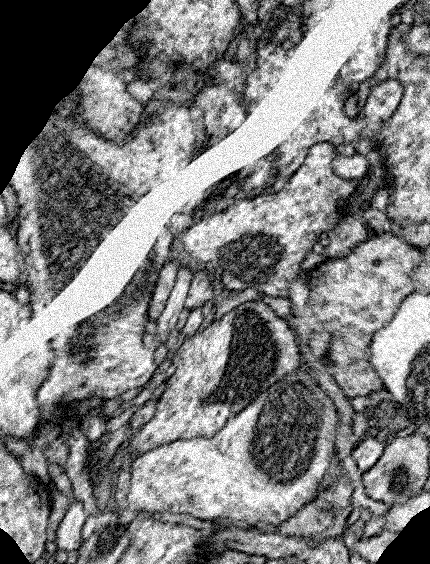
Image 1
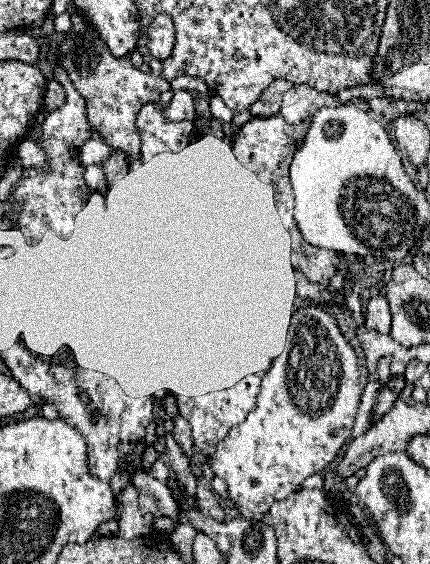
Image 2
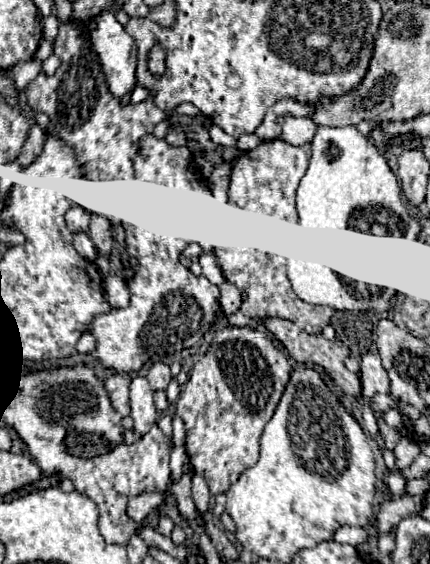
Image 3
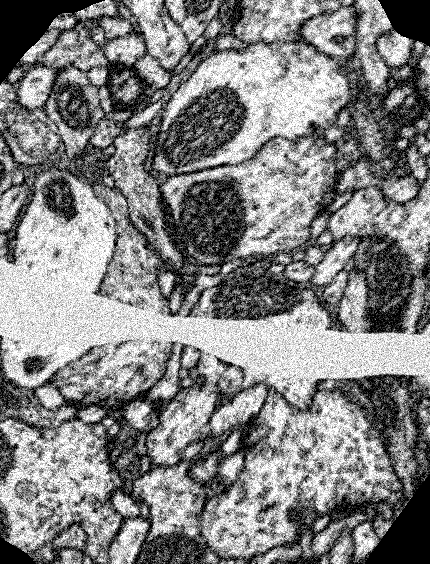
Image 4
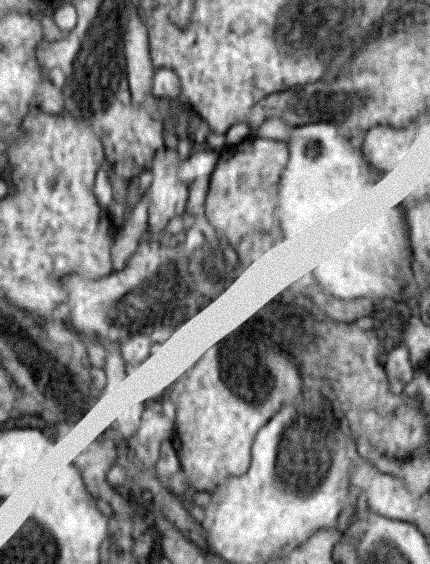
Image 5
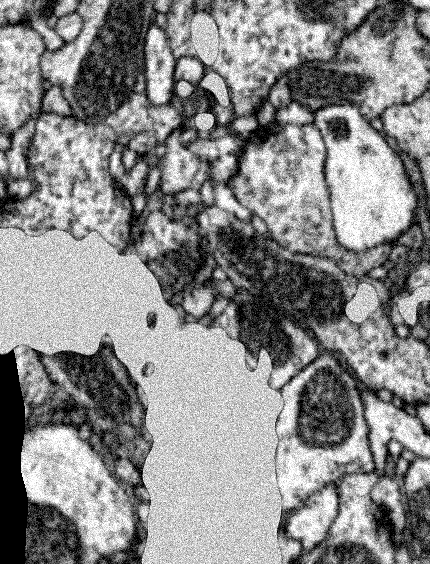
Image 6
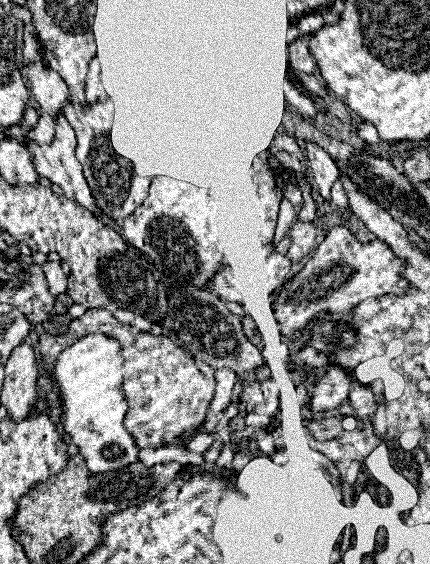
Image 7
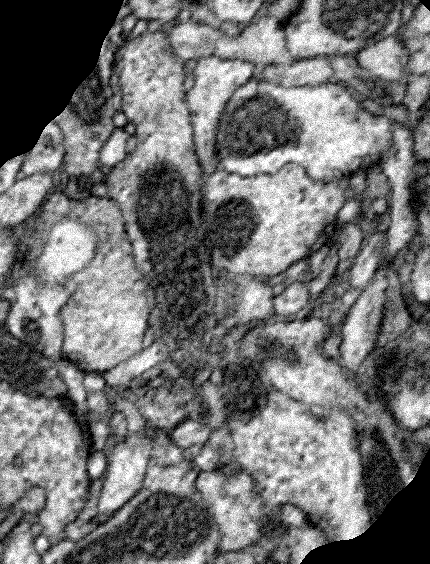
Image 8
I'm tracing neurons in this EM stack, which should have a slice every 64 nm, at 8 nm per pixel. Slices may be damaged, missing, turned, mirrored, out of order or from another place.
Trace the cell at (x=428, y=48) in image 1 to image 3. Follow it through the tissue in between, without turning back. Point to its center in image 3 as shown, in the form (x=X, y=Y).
(x=136, y=8)

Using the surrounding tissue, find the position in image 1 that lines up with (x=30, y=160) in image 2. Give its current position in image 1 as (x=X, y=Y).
(x=183, y=86)

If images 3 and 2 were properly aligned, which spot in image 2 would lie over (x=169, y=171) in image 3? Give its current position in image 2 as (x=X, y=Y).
(x=174, y=144)

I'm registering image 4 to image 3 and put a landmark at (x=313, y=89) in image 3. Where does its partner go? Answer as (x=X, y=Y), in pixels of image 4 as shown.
(x=6, y=414)

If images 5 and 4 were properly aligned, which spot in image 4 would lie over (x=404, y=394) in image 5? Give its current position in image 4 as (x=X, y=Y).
(x=111, y=114)

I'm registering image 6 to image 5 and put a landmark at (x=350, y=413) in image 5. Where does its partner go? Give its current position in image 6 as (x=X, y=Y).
(x=363, y=362)

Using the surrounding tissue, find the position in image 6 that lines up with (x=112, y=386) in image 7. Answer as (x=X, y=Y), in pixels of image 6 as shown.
(x=346, y=193)

